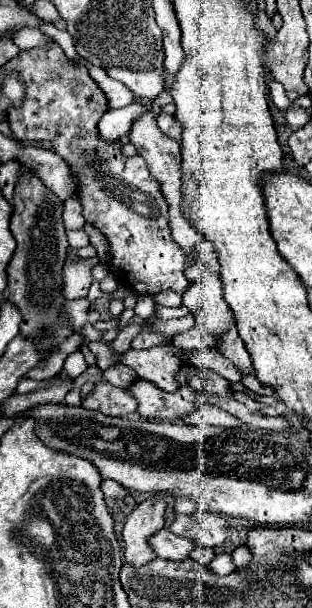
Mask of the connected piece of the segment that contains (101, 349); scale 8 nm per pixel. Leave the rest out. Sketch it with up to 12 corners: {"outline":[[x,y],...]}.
{"outline":[[88,343],[104,371],[112,365],[114,355],[110,343]]}

